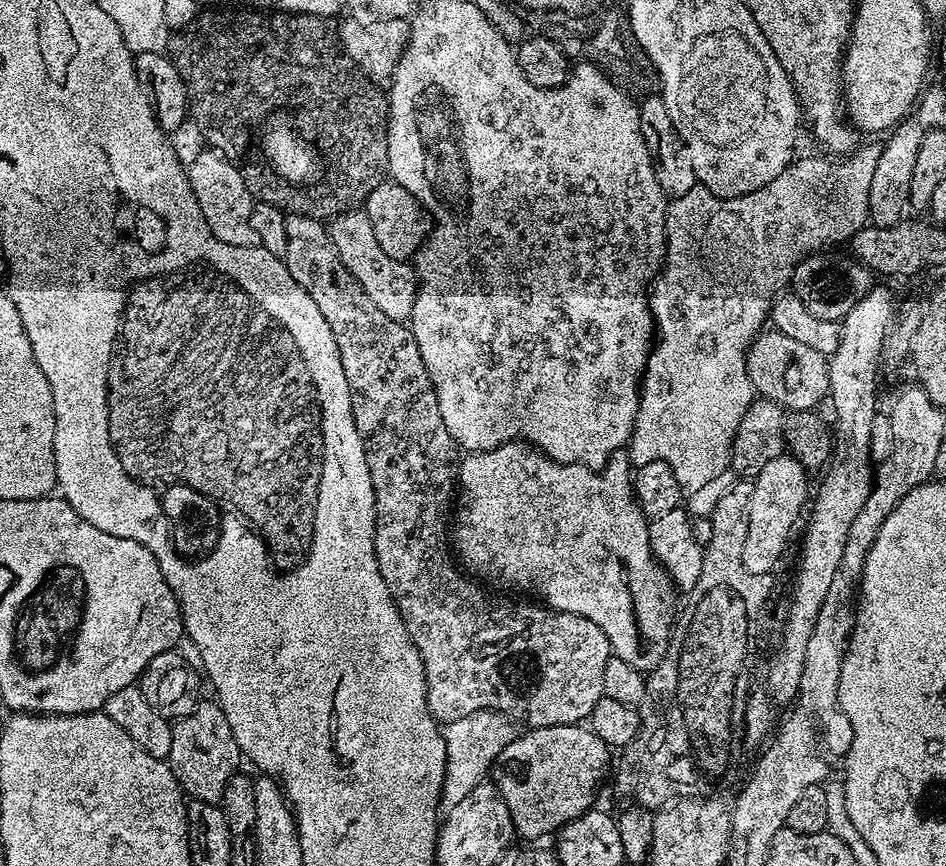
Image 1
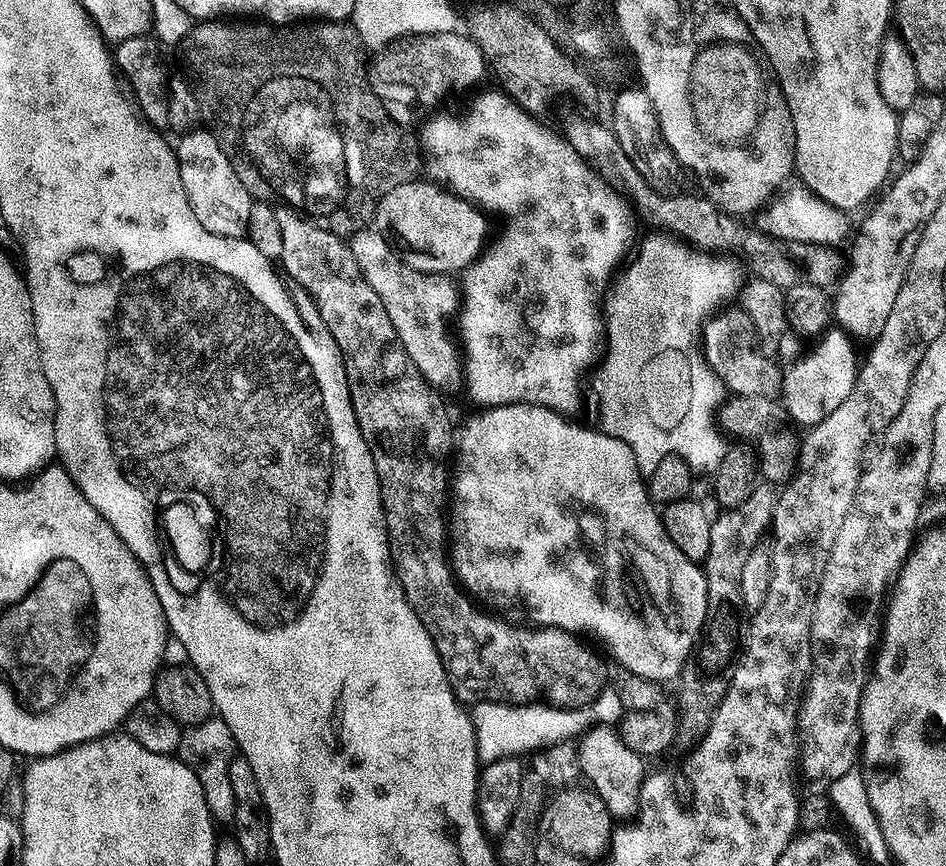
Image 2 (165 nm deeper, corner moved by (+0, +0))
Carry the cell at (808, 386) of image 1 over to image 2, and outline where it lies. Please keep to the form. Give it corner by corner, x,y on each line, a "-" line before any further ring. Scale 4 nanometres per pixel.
739,306
725,307
704,323
702,329
704,358
729,393
737,396
779,397
784,386
785,373
774,361
767,360
756,349
756,344
758,345
758,340
752,331
750,318

